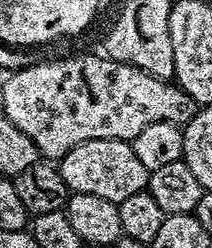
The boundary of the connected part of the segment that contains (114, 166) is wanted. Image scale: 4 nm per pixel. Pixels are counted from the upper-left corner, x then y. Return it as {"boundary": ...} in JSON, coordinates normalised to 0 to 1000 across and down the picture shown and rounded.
{"boundary":[[[453,556],[434,573],[377,573],[377,589],[340,589],[340,605],[269,649],[264,673],[335,774],[453,782],[467,798],[509,798],[533,823],[585,815],[585,798],[623,798],[646,774],[693,770],[708,734],[712,694],[660,657],[660,637],[642,637],[632,585],[604,565]]]}

